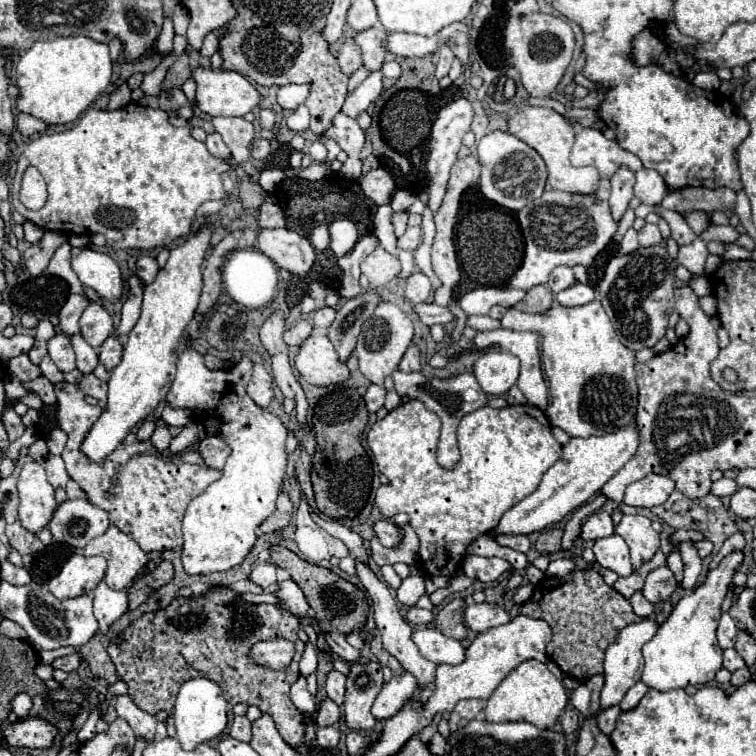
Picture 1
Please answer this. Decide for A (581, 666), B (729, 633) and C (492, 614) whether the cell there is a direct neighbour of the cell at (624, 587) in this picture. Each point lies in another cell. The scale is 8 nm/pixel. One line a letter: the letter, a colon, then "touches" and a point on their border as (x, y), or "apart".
A: touches (619, 593)
B: apart
C: apart

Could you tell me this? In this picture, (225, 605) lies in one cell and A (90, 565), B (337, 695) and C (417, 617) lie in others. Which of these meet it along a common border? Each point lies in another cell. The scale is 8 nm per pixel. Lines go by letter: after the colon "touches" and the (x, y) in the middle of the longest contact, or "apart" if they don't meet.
A: apart
B: apart
C: apart

